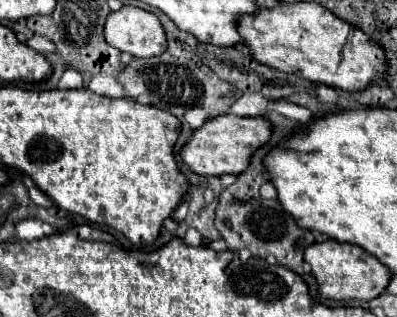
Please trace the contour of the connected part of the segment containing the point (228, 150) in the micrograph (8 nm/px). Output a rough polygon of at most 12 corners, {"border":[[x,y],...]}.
{"border":[[215,116],[181,158],[203,176],[241,174],[273,124]]}

